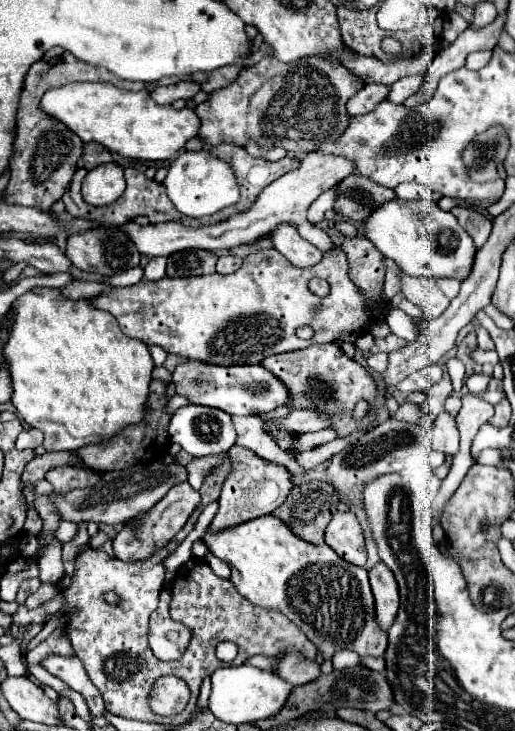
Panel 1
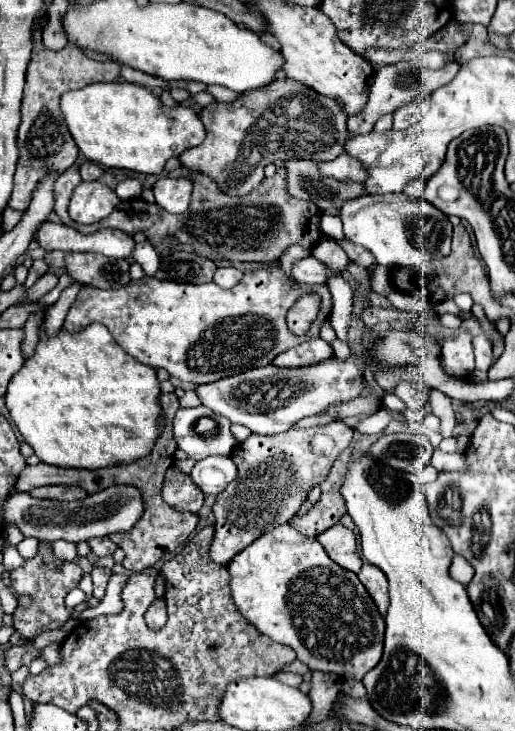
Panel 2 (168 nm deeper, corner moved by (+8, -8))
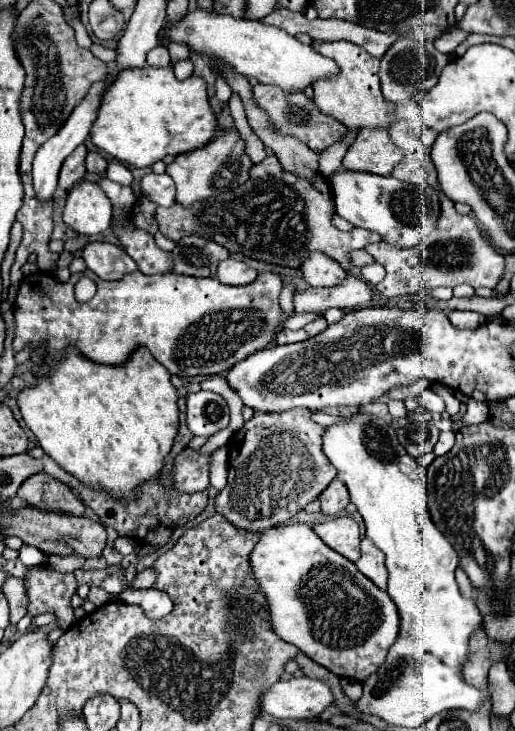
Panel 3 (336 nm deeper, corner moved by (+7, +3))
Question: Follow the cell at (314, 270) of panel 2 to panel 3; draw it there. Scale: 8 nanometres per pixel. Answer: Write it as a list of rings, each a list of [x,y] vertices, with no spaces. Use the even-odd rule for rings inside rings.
[[[311,252],[301,264],[301,272],[303,280],[311,286],[335,286],[345,278],[345,270],[329,256],[323,256],[323,252]]]

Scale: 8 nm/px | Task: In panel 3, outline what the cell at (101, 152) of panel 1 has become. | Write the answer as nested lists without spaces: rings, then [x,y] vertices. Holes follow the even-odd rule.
[[[89,152],[85,158],[85,164],[87,164],[87,172],[93,172],[93,174],[103,174],[107,170],[107,160],[99,152]]]

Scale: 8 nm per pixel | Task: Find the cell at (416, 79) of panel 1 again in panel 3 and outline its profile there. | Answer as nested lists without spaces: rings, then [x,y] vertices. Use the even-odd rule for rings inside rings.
[[[361,128],[357,140],[347,150],[341,168],[387,176],[403,156],[405,152],[389,140],[385,128]]]

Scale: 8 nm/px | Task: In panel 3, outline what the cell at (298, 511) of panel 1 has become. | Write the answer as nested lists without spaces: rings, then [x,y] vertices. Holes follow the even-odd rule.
[[[333,480],[325,488],[325,500],[321,496],[321,512],[327,514],[327,516],[335,516],[341,510],[345,510],[347,504],[349,504],[349,492],[347,492],[347,488],[341,484],[341,480]]]

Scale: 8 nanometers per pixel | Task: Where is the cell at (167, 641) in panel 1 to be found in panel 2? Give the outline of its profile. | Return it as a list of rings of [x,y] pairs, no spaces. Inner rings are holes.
[[[154,599],[152,605],[148,607],[148,611],[144,613],[144,619],[146,619],[146,625],[150,629],[164,627],[164,623],[166,623],[166,603],[164,603],[164,599]]]

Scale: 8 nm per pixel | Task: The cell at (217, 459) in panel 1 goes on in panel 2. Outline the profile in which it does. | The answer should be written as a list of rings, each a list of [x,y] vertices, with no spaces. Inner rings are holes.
[[[230,455],[206,457],[196,463],[190,477],[202,489],[204,495],[218,495],[236,477],[236,465],[230,459]]]

